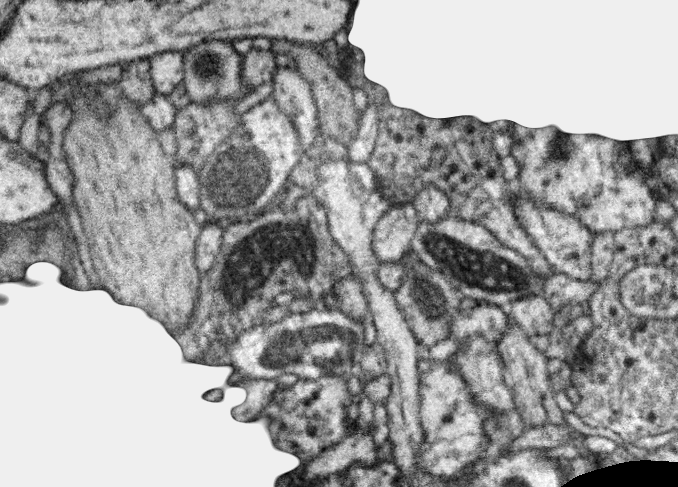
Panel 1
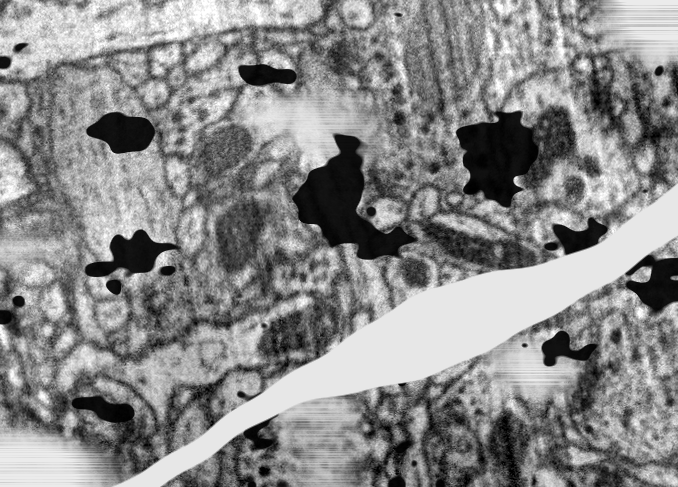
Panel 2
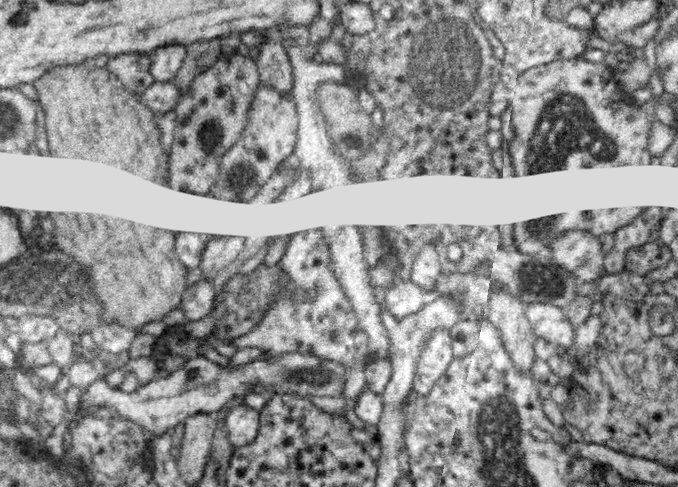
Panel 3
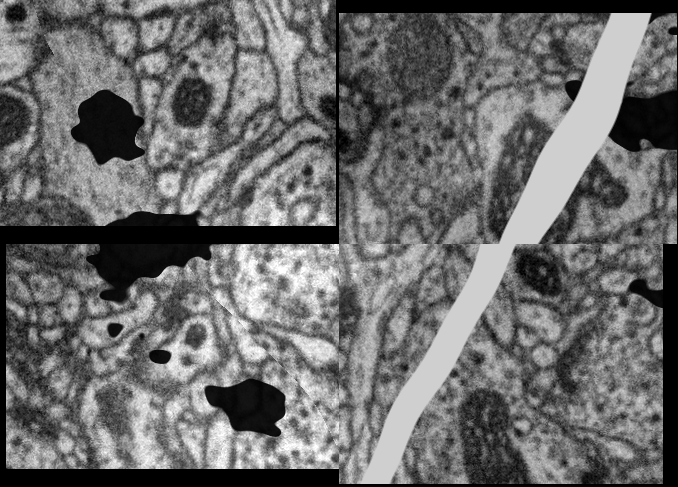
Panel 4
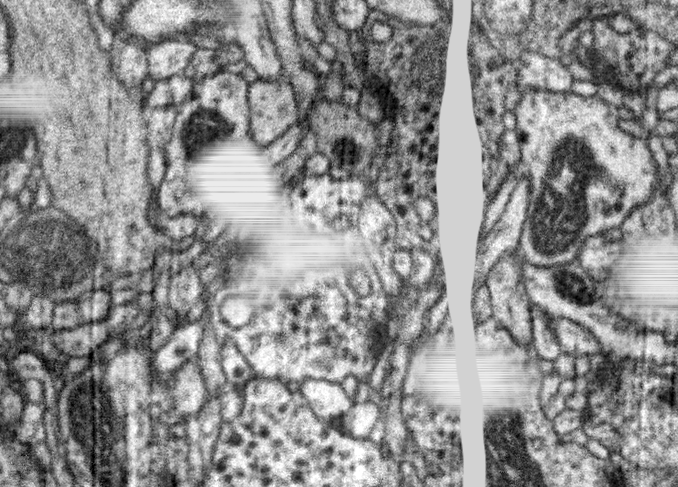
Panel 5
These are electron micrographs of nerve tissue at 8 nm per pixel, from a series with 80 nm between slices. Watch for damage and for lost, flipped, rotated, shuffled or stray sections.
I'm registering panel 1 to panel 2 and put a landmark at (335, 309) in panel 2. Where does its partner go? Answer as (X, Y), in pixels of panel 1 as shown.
(349, 336)

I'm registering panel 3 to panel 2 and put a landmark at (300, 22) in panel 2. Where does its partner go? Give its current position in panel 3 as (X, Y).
(303, 27)

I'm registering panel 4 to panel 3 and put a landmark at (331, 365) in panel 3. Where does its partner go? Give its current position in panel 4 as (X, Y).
(315, 297)

